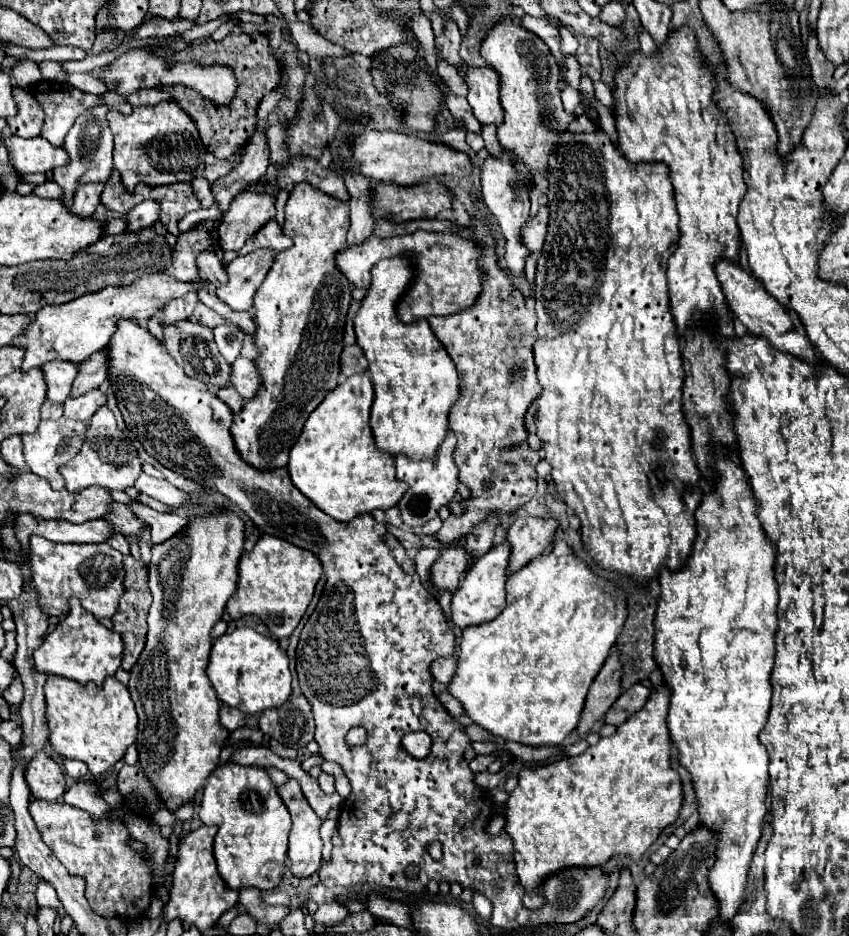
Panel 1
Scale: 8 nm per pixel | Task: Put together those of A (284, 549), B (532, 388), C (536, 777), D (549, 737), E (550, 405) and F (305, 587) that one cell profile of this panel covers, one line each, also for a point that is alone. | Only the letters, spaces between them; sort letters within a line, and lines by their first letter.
A F
B
C
D
E

